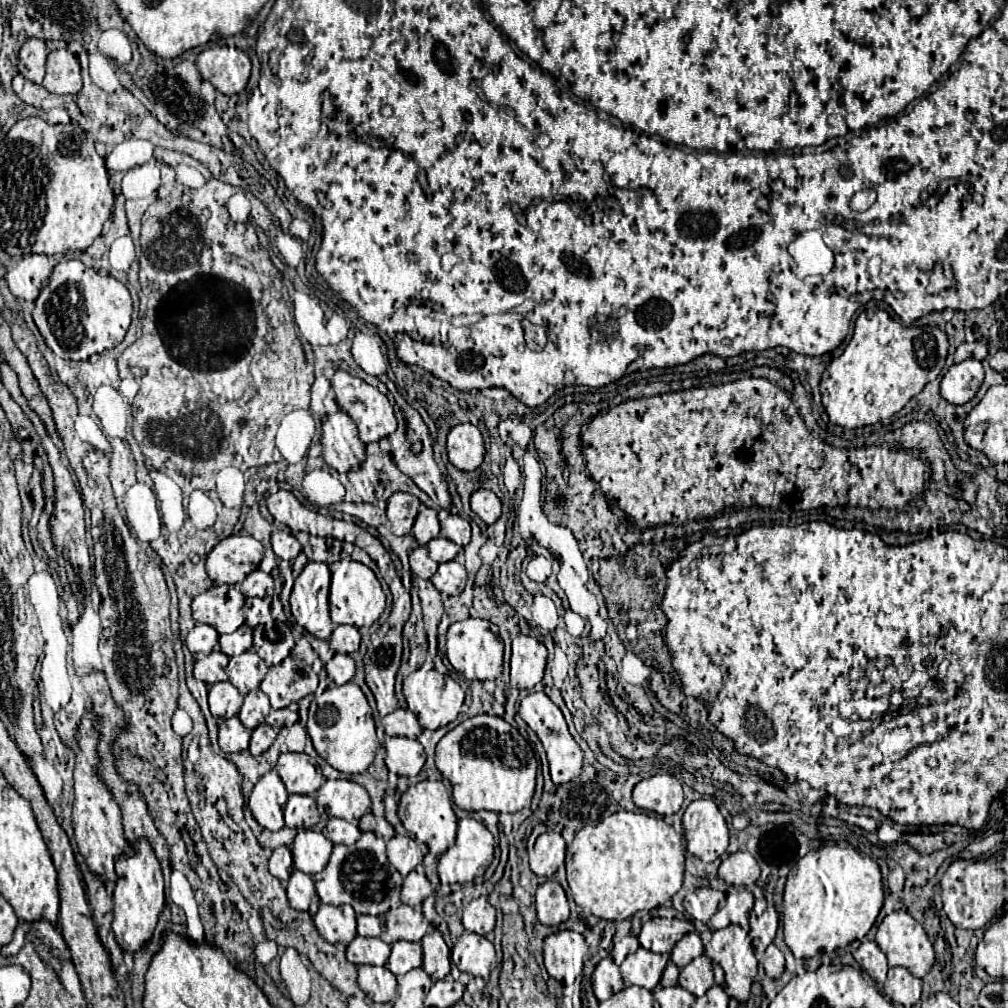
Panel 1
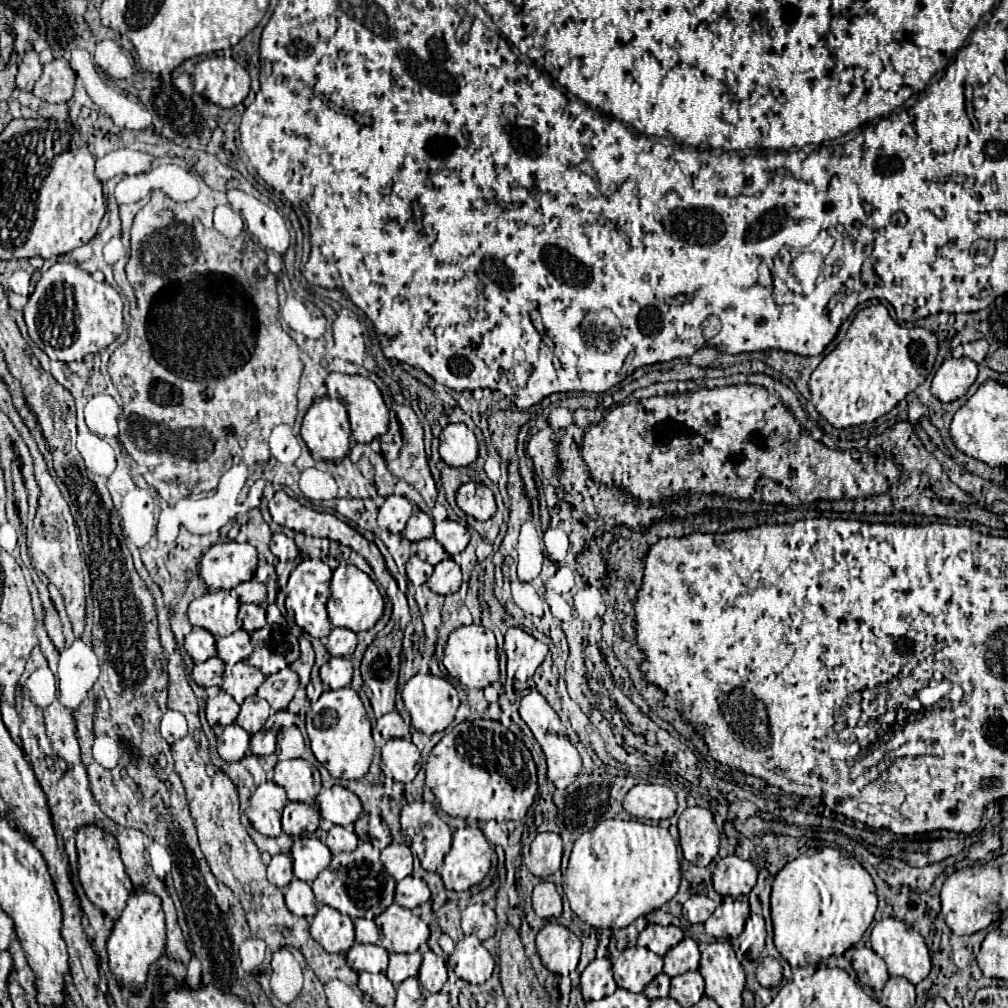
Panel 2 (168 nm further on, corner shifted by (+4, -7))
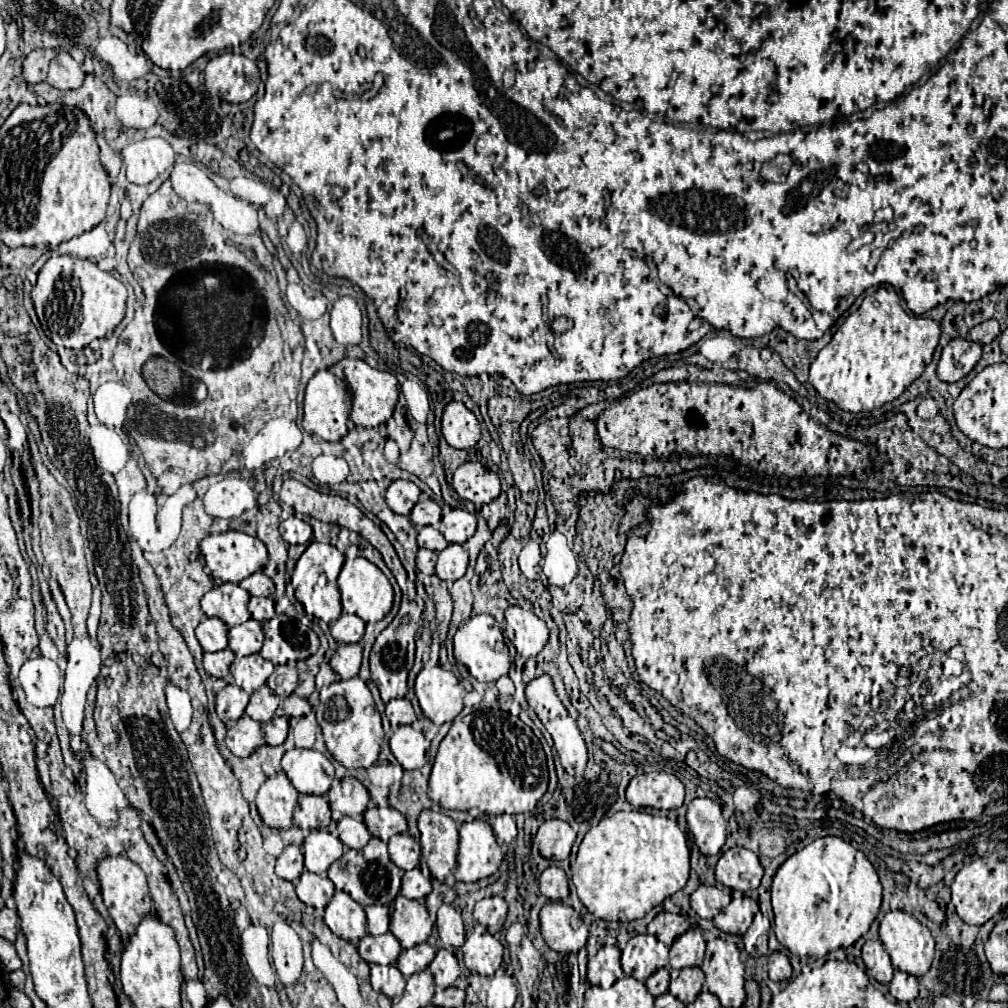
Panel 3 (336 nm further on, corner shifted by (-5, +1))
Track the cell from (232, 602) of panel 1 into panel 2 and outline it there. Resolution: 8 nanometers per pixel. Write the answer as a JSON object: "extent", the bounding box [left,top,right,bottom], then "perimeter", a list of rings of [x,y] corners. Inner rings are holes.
{"extent":[189,590,241,636],"perimeter":[[[211,590],[189,604],[189,620],[213,636],[229,636],[241,628],[237,620],[239,598],[231,590]]]}

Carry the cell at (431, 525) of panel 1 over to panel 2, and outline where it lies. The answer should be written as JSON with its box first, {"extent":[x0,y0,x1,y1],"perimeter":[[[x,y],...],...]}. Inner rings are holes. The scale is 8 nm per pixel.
{"extent":[403,510,433,542],"perimeter":[[[415,510],[413,516],[409,518],[403,534],[411,542],[419,542],[423,538],[431,538],[433,536],[433,520],[431,520],[431,516],[425,514],[423,510]]]}

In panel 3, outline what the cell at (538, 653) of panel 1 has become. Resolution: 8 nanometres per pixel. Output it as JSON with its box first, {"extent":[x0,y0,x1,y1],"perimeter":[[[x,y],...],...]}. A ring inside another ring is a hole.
{"extent":[506,606,548,658],"perimeter":[[[510,606],[506,610],[508,626],[514,630],[512,644],[522,658],[532,658],[544,650],[548,644],[546,622],[534,616],[532,612],[522,610],[520,606]]]}

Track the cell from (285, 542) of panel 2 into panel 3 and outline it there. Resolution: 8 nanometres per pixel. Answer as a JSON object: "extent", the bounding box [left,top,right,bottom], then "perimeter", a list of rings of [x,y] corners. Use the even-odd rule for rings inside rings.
{"extent":[279,515,312,545],"perimeter":[[[295,515],[282,521],[279,531],[284,541],[290,545],[306,544],[312,538],[311,526]]]}

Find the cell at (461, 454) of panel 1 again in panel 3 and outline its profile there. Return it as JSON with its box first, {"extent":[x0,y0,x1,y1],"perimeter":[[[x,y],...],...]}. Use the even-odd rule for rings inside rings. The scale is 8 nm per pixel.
{"extent":[442,402,482,450],"perimeter":[[[450,402],[444,408],[442,434],[452,448],[470,450],[478,444],[482,430],[476,416],[462,402]]]}

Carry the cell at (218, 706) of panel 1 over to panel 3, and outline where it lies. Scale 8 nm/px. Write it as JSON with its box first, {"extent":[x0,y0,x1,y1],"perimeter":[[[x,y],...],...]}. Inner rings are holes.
{"extent":[216,684,250,722],"perimeter":[[[228,684],[226,688],[222,688],[216,694],[216,712],[218,712],[220,720],[222,722],[238,720],[244,714],[248,700],[250,700],[250,694],[240,690],[236,684]]]}

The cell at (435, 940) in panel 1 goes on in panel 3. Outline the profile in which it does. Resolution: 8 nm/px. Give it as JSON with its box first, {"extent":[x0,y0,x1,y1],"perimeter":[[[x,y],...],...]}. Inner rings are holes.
{"extent":[428,948,460,988],"perimeter":[[[440,948],[436,952],[436,958],[432,960],[432,964],[428,968],[432,970],[432,976],[434,976],[438,988],[450,988],[456,982],[456,978],[460,976],[458,960],[456,960],[454,952],[446,950],[446,948]]]}

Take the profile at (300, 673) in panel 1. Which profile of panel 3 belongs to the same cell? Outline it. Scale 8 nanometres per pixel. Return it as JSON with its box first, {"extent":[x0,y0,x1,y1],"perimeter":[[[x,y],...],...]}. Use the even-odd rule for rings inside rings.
{"extent":[266,666,298,700],"perimeter":[[[276,666],[266,684],[284,700],[298,686],[298,670],[294,666]]]}

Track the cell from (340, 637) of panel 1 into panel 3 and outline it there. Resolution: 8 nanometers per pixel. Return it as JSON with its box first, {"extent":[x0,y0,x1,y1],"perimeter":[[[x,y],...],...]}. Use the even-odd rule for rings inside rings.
{"extent":[330,614,364,644],"perimeter":[[[342,614],[336,622],[332,622],[330,632],[338,644],[360,642],[364,636],[364,622],[356,618],[356,614]]]}

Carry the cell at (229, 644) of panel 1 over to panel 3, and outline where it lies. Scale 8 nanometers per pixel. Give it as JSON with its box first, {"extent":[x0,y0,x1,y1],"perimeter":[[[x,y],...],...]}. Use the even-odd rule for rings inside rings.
{"extent":[228,618,264,658],"perimeter":[[[252,618],[240,626],[230,628],[228,632],[228,648],[236,654],[236,658],[256,654],[262,648],[262,642],[264,642],[262,624]]]}

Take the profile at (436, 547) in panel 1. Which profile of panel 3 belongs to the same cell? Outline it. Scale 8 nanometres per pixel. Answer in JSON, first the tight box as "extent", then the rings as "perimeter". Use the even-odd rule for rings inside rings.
{"extent":[418,526,448,552],"perimeter":[[[422,526],[418,530],[418,546],[434,550],[434,552],[442,552],[448,546],[448,542],[446,542],[446,538],[436,528]]]}

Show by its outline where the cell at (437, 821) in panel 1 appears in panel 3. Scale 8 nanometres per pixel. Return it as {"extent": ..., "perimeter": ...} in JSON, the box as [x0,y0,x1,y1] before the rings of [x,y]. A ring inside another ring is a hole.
{"extent":[418,808,458,880],"perimeter":[[[430,808],[422,810],[418,816],[418,830],[420,830],[420,846],[422,856],[430,872],[444,880],[456,868],[456,854],[458,854],[458,828],[456,822]]]}

